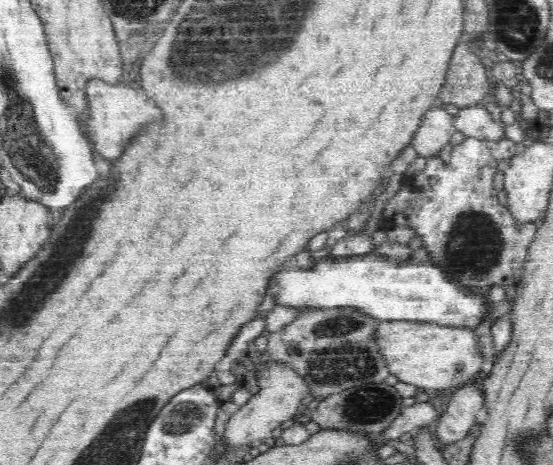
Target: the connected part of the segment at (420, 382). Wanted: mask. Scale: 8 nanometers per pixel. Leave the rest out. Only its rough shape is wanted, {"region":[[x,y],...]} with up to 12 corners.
{"region":[[380,321],[398,380],[444,395],[484,377],[465,327]]}

